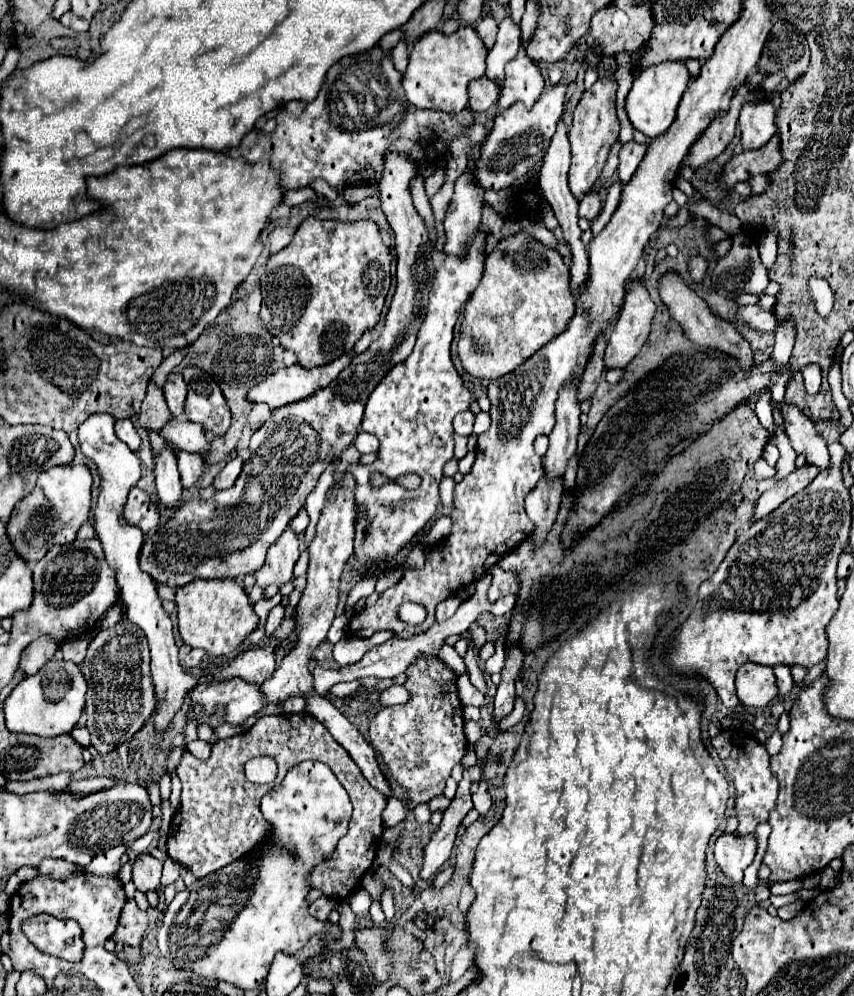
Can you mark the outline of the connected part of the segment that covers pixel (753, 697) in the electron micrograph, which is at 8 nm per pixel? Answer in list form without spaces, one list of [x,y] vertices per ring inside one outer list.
[[[743,664],[737,670],[737,696],[747,708],[763,708],[777,696],[773,668],[759,664]]]

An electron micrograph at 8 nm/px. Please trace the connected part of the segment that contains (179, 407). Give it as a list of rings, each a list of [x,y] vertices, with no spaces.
[[[171,372],[163,386],[163,392],[165,392],[165,400],[167,400],[171,414],[175,418],[179,418],[183,414],[183,404],[185,404],[185,396],[187,396],[187,386],[183,382],[183,376]]]

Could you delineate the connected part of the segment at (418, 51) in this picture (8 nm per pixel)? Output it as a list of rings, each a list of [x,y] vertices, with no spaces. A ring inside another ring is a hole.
[[[461,24],[461,28],[455,34],[443,34],[443,32],[429,32],[421,36],[409,56],[407,72],[403,74],[403,88],[405,98],[425,110],[441,110],[449,114],[457,114],[467,106],[469,94],[467,86],[471,80],[485,76],[485,56],[489,54],[489,48],[479,38],[473,26]]]

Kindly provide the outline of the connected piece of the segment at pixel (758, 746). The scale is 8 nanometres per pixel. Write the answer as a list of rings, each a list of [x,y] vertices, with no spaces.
[[[743,728],[723,730],[719,736],[715,736],[711,740],[713,748],[717,750],[719,758],[723,760],[727,774],[733,778],[733,784],[737,790],[735,816],[739,820],[739,828],[737,828],[739,836],[753,832],[761,822],[767,822],[769,812],[777,806],[777,794],[779,794],[777,778],[769,770],[769,754],[767,754],[765,746],[745,734],[749,734],[749,732],[745,732]]]

